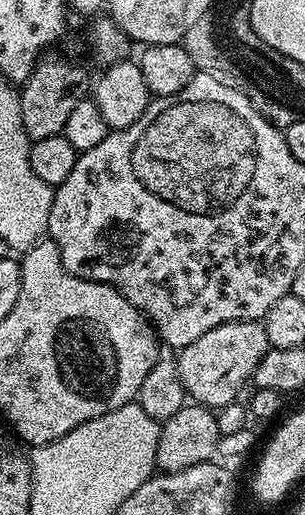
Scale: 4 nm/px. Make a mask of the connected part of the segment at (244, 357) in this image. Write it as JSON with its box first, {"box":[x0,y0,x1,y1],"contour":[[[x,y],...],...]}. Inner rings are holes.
{"box":[175,323,270,409],"contour":[[[223,323],[210,333],[202,333],[198,341],[179,348],[180,359],[175,360],[187,398],[201,407],[219,409],[241,398],[240,390],[255,376],[258,361],[270,350],[264,324]]]}

